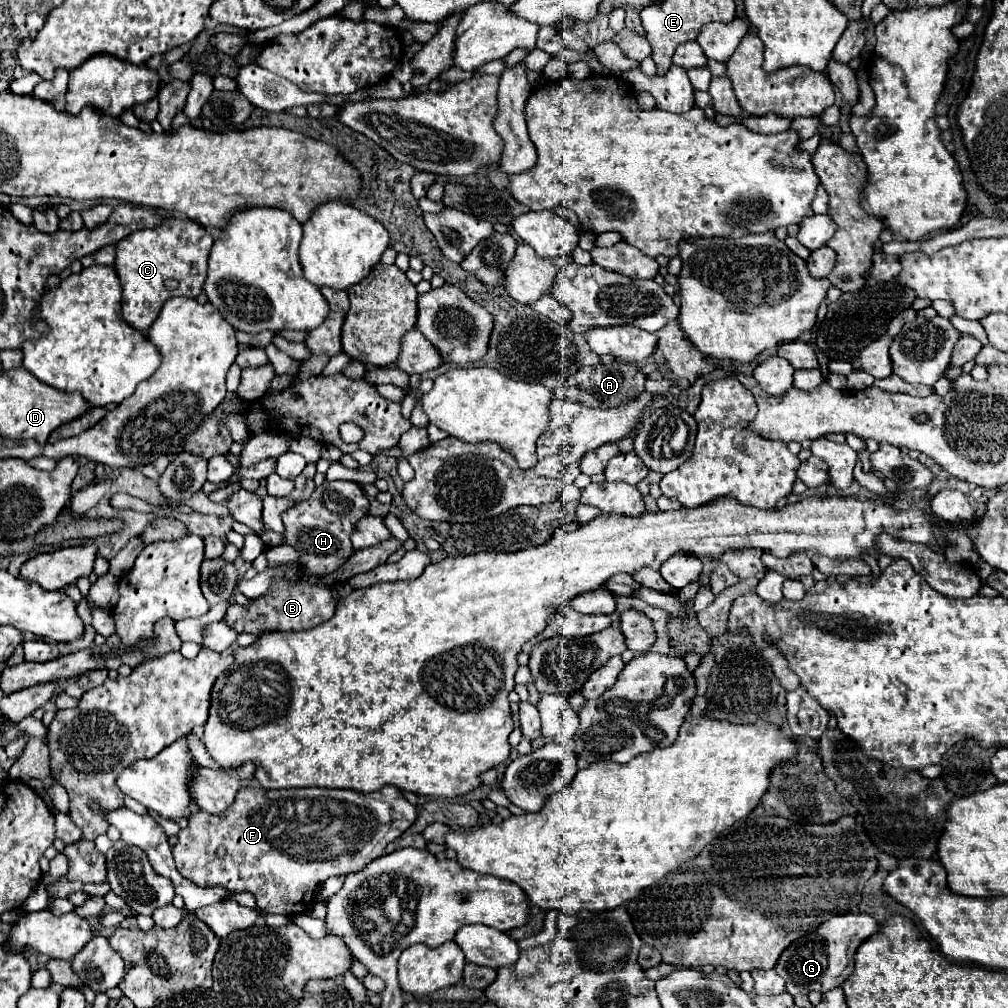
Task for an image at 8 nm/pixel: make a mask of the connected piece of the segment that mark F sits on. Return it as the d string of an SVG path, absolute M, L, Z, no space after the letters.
M246 787L242 791L238 791L238 797L234 801L234 805L230 809L226 809L226 813L222 817L214 817L206 811L196 811L190 815L188 819L188 827L182 829L178 833L178 843L172 849L174 861L176 861L176 869L190 881L194 881L200 887L224 887L228 891L250 891L256 895L256 907L262 913L280 913L286 917L292 915L300 915L310 911L308 907L314 903L314 891L316 887L326 881L328 877L346 877L350 873L358 873L360 869L364 869L364 865L368 865L370 861L378 859L384 855L386 845L392 843L394 839L398 839L412 823L416 821L416 807L410 805L400 789L394 787L382 787L378 793L370 793L370 795L362 795L358 791L348 791L348 789L320 789L320 787L306 787L306 789L280 789L280 791L266 791L266 789L256 789L256 787Z

